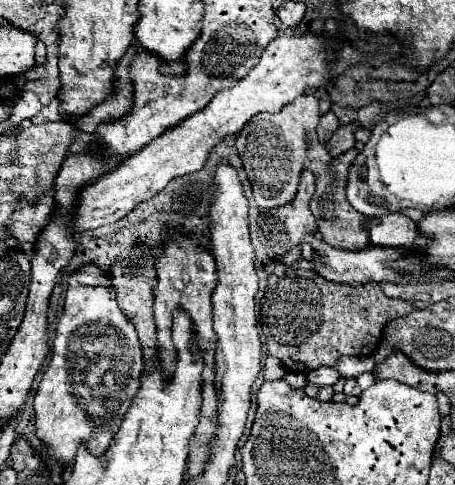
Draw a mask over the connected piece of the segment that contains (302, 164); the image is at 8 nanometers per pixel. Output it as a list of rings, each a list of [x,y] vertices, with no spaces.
[[[301,96],[297,102],[291,102],[291,104],[287,104],[287,106],[283,106],[281,108],[281,112],[279,112],[279,146],[275,144],[275,148],[271,146],[271,150],[273,150],[273,154],[267,154],[267,158],[263,158],[263,174],[249,174],[249,170],[245,170],[247,172],[247,176],[249,176],[249,182],[251,182],[251,186],[253,184],[265,184],[265,206],[259,206],[261,210],[271,210],[271,208],[279,208],[279,206],[285,206],[285,204],[289,204],[289,202],[293,202],[293,198],[297,196],[297,184],[299,184],[299,178],[301,178],[301,174],[303,174],[303,170],[311,170],[313,174],[315,174],[315,182],[317,182],[317,188],[315,188],[315,194],[313,194],[313,198],[311,198],[311,212],[313,212],[313,216],[317,218],[317,230],[319,230],[319,234],[323,236],[323,242],[325,244],[329,244],[329,246],[333,246],[333,248],[339,248],[339,250],[349,250],[349,252],[359,252],[359,250],[365,250],[365,248],[369,248],[371,246],[371,240],[369,240],[369,216],[365,216],[365,214],[361,214],[361,212],[357,212],[357,210],[353,210],[353,206],[345,200],[345,188],[347,188],[347,172],[349,172],[349,166],[351,166],[351,162],[355,160],[355,156],[357,156],[357,152],[345,152],[345,154],[341,154],[341,156],[337,156],[337,158],[333,158],[331,154],[329,154],[329,150],[327,150],[327,146],[325,144],[321,144],[319,142],[319,138],[317,138],[317,124],[319,124],[319,120],[321,120],[321,114],[319,114],[319,100],[315,98],[315,96]]]

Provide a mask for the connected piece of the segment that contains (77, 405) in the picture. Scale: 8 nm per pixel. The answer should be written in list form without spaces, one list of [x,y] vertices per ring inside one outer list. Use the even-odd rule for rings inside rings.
[[[85,264],[71,272],[51,362],[43,370],[33,400],[37,436],[63,466],[75,458],[81,442],[87,444],[93,456],[101,456],[107,450],[129,402],[139,390],[141,358],[135,326],[119,308],[111,274],[97,264]]]

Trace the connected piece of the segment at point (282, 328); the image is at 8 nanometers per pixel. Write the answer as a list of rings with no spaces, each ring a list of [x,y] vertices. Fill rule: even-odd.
[[[277,264],[275,266],[275,272],[269,276],[269,282],[267,282],[267,290],[263,294],[263,300],[261,300],[261,328],[263,328],[263,336],[267,338],[267,348],[269,348],[269,354],[279,358],[281,364],[287,368],[287,370],[295,370],[295,372],[309,372],[309,370],[315,370],[319,366],[333,366],[337,362],[339,356],[371,356],[381,340],[383,340],[383,328],[389,320],[393,318],[399,318],[399,316],[405,316],[413,310],[413,304],[407,302],[407,300],[399,300],[399,298],[387,298],[379,286],[347,286],[347,284],[337,284],[337,282],[329,282],[325,278],[321,278],[317,272],[313,270],[303,270],[303,268],[295,268],[295,266],[281,266]]]

